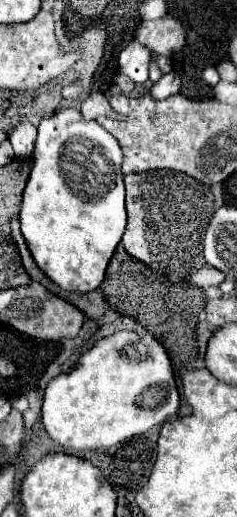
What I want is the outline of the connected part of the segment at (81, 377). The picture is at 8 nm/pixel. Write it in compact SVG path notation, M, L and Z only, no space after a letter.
M138 327L138 331L118 331L100 339L78 359L78 367L72 367L68 373L60 373L58 377L54 377L46 387L42 419L46 433L64 447L76 451L108 449L116 443L122 443L124 439L146 433L154 425L164 423L178 413L178 407L180 393L168 353L154 335Z

